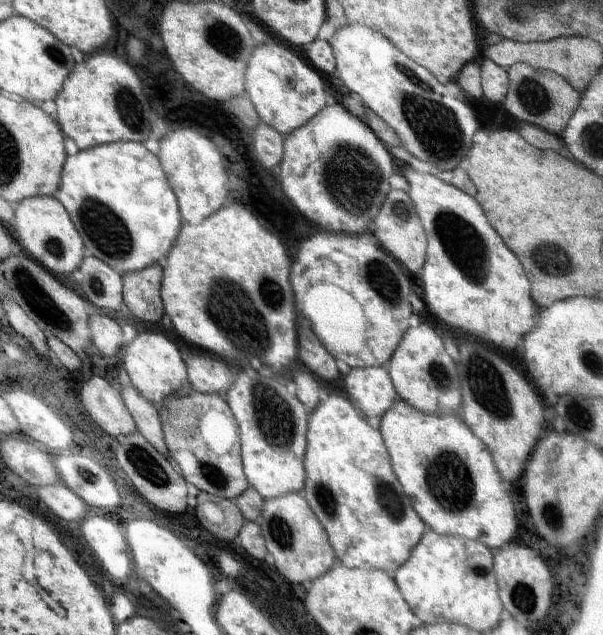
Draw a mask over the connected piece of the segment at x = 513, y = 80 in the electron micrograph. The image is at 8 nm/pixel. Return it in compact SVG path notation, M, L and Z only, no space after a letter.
M515 63L506 69L509 86L504 109L518 121L534 125L561 136L568 120L580 103L580 94L561 75L547 69L534 69L530 65Z

